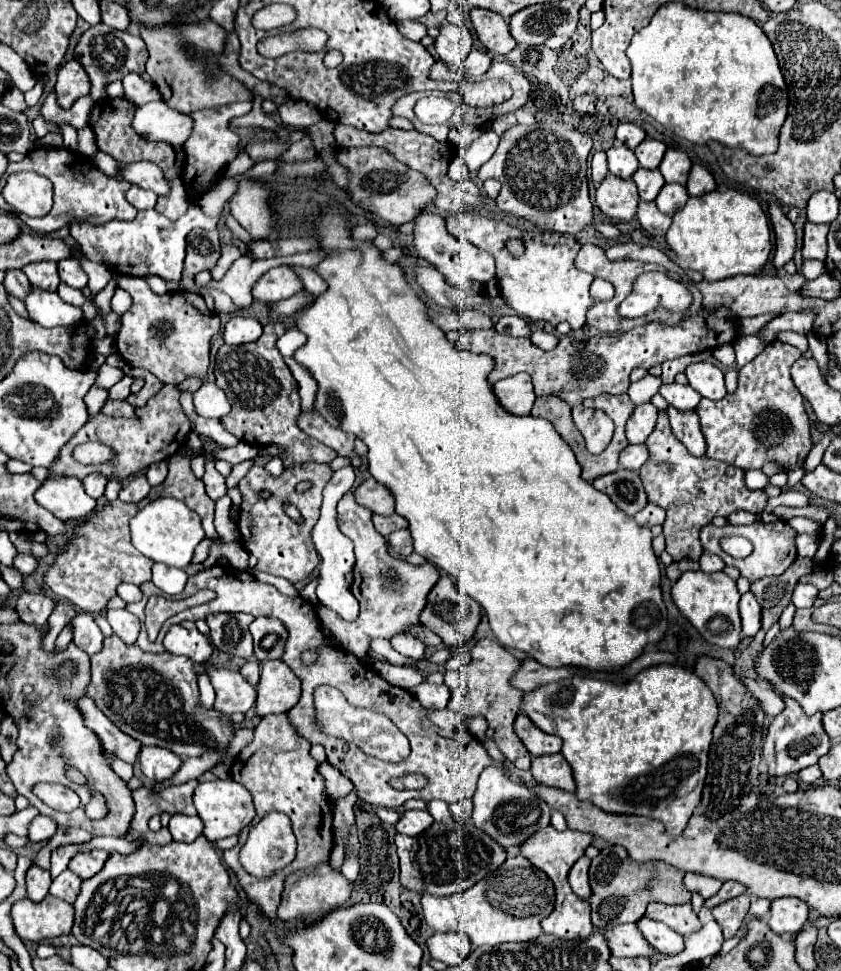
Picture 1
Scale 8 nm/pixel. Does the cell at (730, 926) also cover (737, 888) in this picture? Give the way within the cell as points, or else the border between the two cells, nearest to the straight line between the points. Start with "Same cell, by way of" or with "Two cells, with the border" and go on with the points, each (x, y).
Two cells, with the border (712, 910), (714, 907), (734, 899), (734, 897), (748, 893)

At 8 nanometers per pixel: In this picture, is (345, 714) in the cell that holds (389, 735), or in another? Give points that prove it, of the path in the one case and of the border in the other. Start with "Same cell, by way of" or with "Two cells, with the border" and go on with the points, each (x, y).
Same cell, by way of (384, 723)

